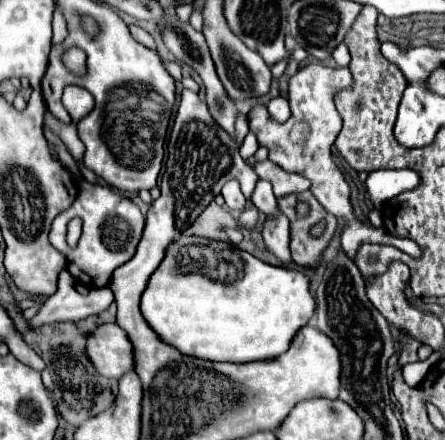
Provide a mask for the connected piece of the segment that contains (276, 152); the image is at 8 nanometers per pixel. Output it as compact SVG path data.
M309 64L301 68L295 76L289 78L289 104L291 104L291 118L283 124L277 124L270 118L264 104L256 104L249 110L249 128L257 136L261 146L267 146L269 160L279 164L287 172L295 172L311 180L313 196L319 204L333 216L345 218L347 228L341 232L343 252L355 260L359 246L369 242L383 242L395 240L387 230L375 230L373 226L363 226L355 216L349 202L349 184L345 182L341 170L331 160L331 146L342 127L342 119L338 114L333 96L341 88L351 86L351 72L349 68L331 68L323 64Z

